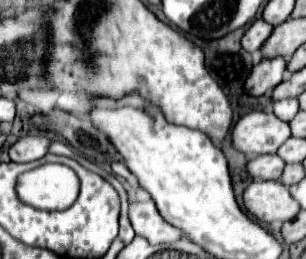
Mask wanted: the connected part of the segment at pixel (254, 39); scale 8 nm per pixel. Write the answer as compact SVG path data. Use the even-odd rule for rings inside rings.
M256 19L256 21L250 25L250 29L242 35L242 49L248 51L248 53L256 53L256 55L258 55L262 43L270 37L272 29L274 29L274 27L268 25L266 21Z

